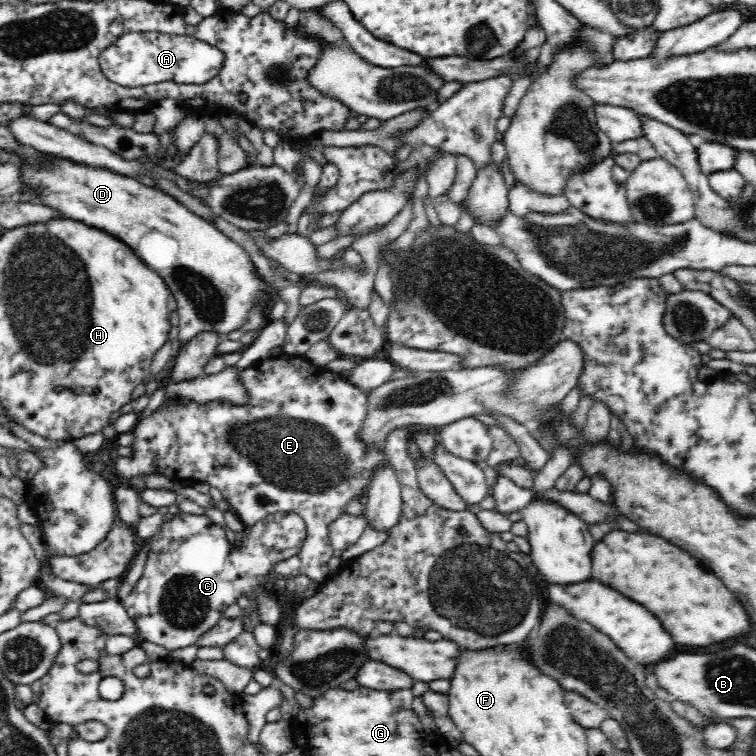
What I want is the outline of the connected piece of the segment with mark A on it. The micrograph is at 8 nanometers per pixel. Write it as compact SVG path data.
M138 32L123 34L99 56L101 71L110 82L128 88L174 81L185 84L204 84L217 75L224 64L223 52L212 44L186 35Z

